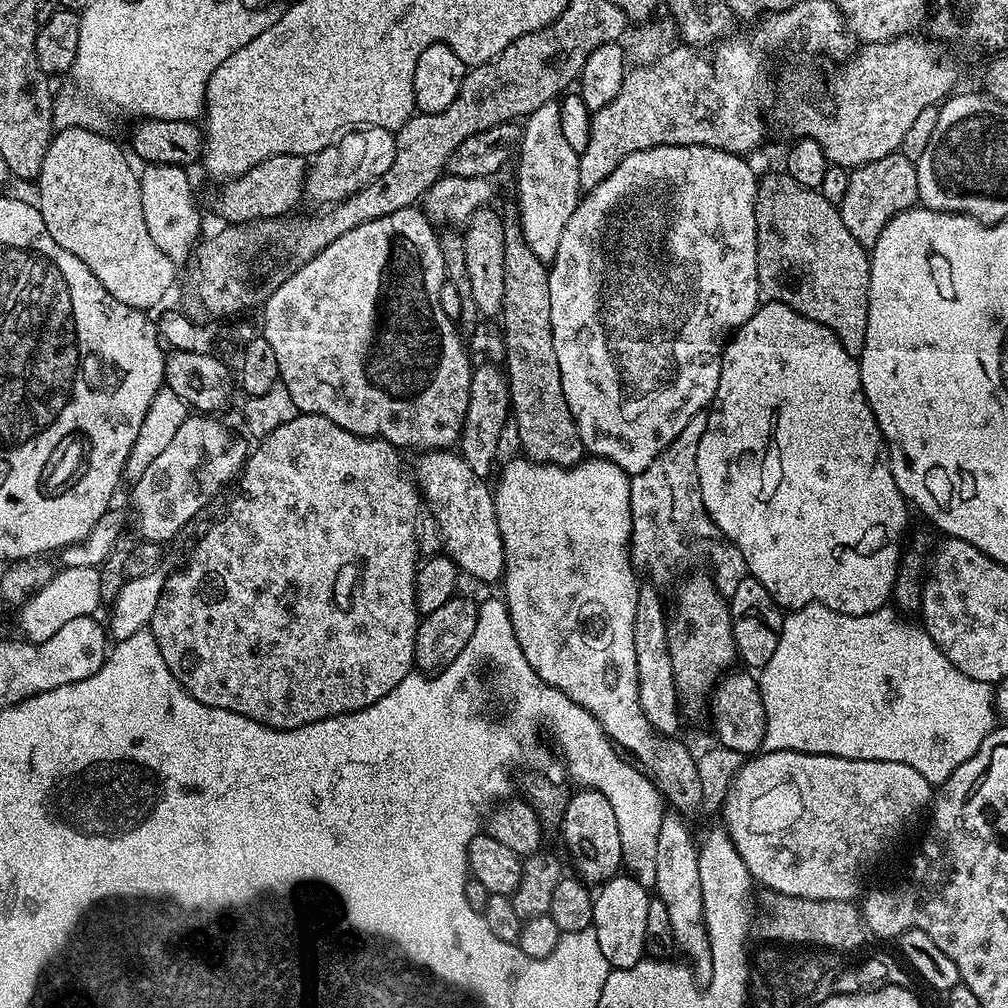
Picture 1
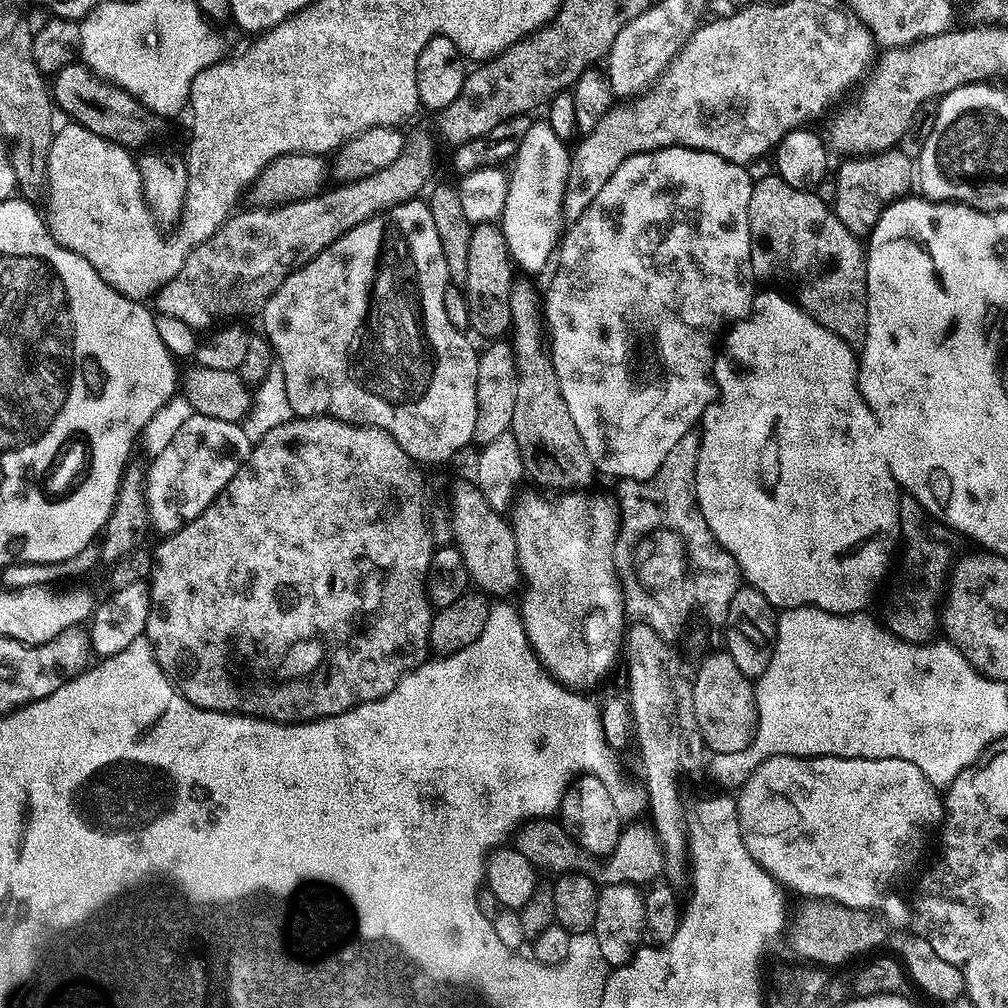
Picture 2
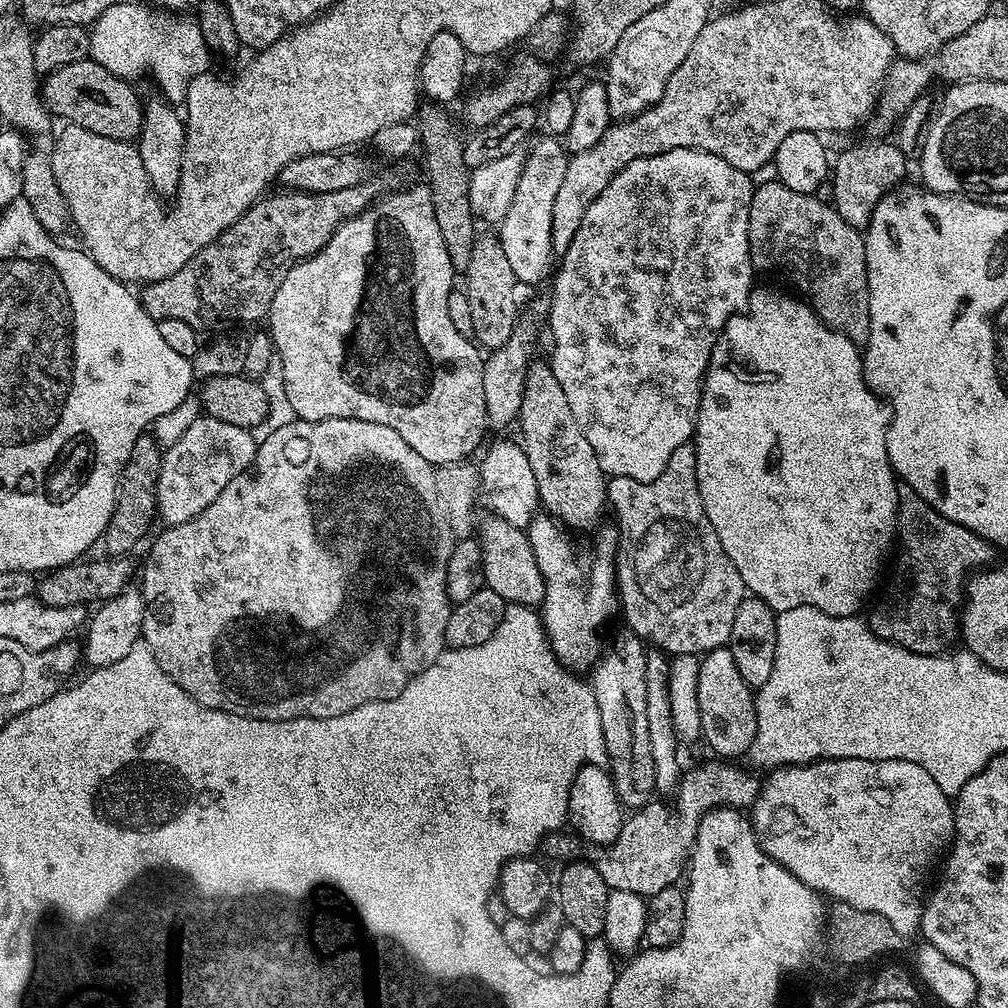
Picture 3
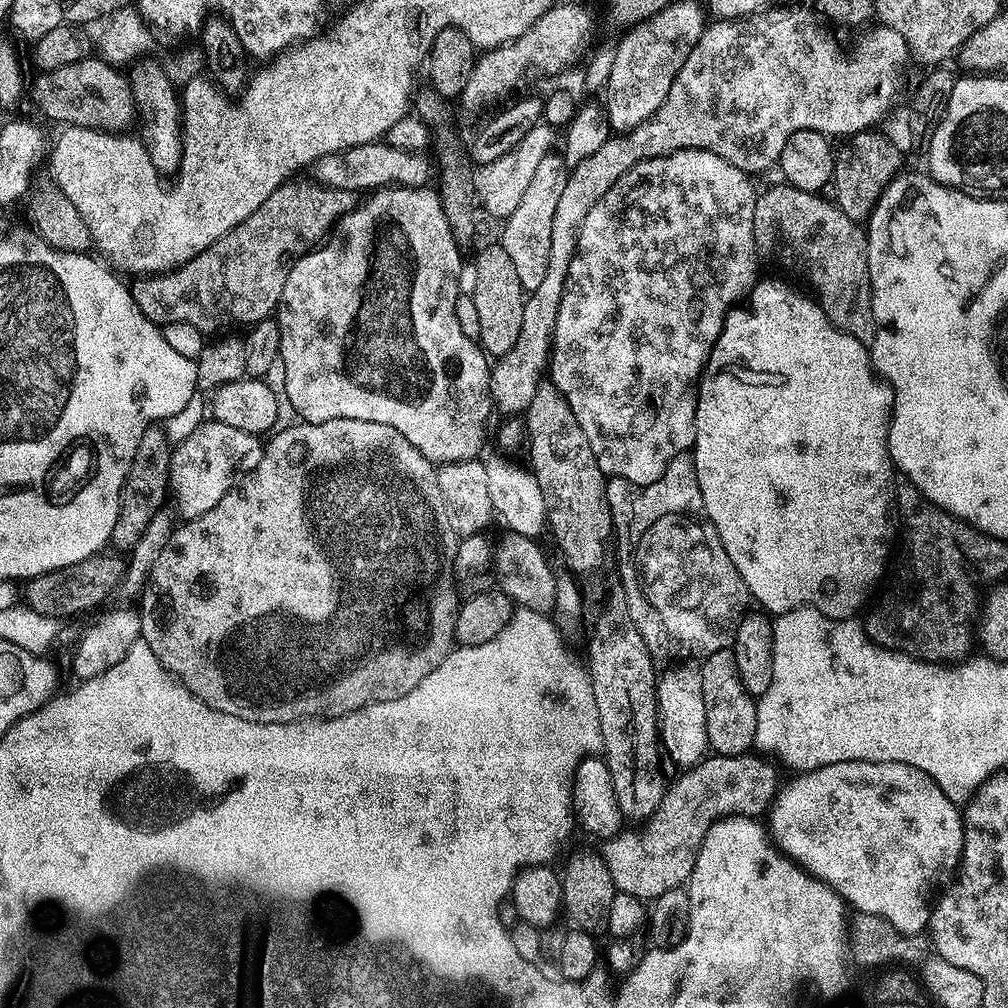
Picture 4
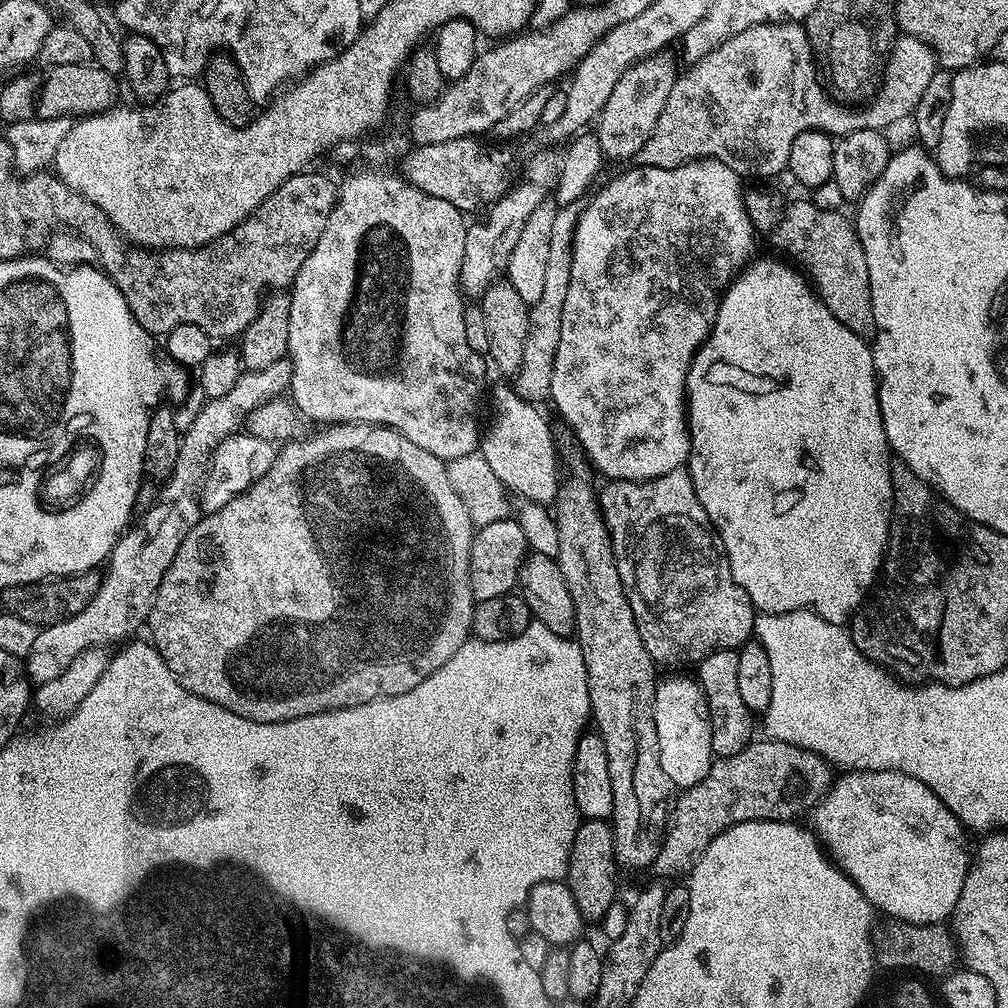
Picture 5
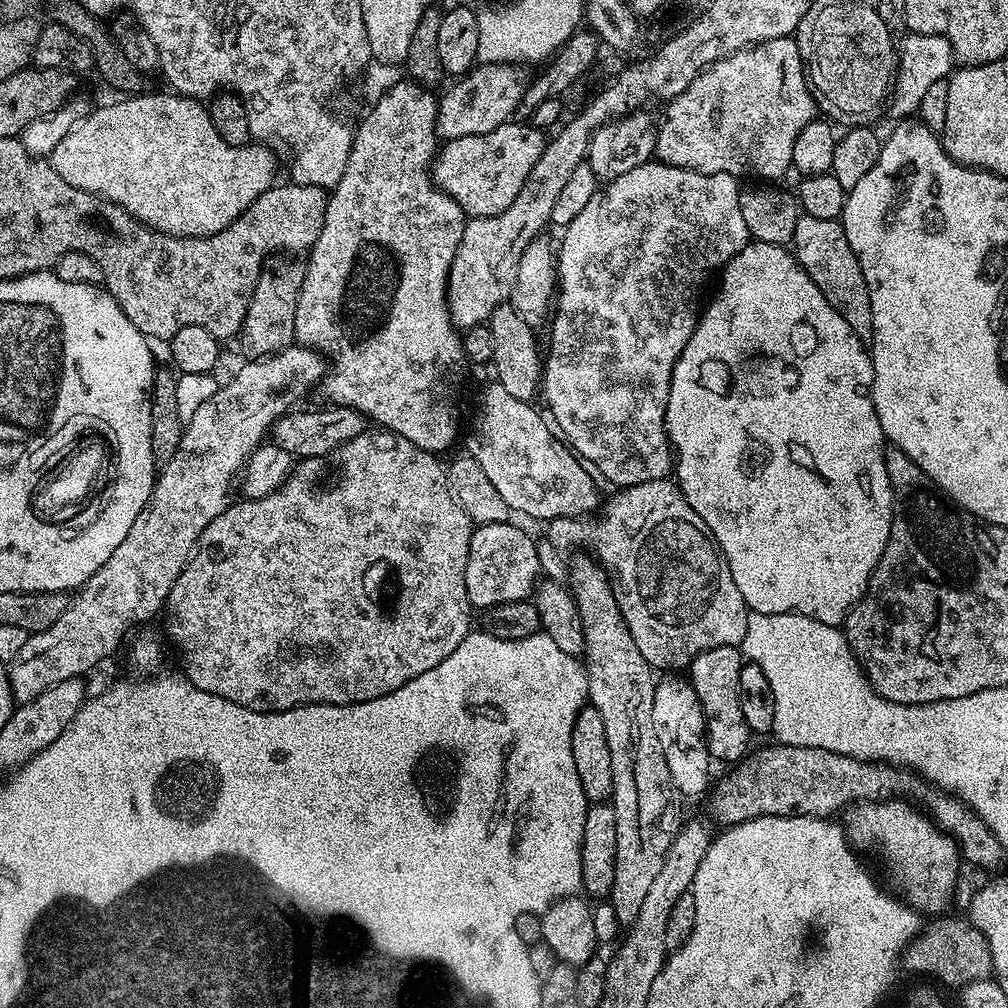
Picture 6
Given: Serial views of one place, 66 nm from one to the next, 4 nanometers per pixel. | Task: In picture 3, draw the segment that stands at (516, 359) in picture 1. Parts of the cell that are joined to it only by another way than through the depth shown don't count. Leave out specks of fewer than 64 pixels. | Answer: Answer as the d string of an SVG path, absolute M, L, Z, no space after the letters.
M533 359L528 365L518 417L519 428L518 440L523 445L525 457L529 460L530 469L533 470L537 492L540 495L539 503L565 529L577 528L578 531L584 532L587 528L594 527L599 522L604 508L606 512L606 474L598 466L594 446L590 446L586 434L582 434L582 426L578 426L578 418L574 418L574 410L570 410L570 402L566 402L566 394L562 391L562 386L558 386L558 378L554 378L551 363L544 361L543 364L542 361Z

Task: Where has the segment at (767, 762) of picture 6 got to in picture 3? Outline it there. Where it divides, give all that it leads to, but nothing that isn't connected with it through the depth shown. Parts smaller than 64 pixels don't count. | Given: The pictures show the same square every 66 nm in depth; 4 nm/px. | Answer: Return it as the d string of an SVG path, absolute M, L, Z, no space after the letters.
M716 763L720 764L700 764L681 775L674 792L676 812L667 816L653 806L645 806L627 817L626 839L619 845L620 852L612 852L598 860L600 873L609 889L632 891L647 898L658 894L658 890L673 887L679 881L676 879L684 868L684 859L689 859L704 816L713 808L727 806L744 810L755 802L761 781L755 780L746 769L735 768L732 765L735 763Z

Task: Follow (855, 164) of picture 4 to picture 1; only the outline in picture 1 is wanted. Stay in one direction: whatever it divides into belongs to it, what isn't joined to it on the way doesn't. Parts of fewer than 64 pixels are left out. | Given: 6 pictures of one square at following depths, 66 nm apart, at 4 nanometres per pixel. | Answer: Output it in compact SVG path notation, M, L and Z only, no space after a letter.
M892 152L889 156L880 158L878 162L863 164L860 168L851 169L846 182L846 198L838 206L842 222L846 222L846 230L854 234L865 250L870 250L878 242L878 234L899 212L917 207L918 174L915 163L903 156L901 152Z

